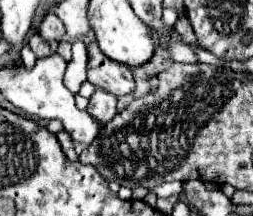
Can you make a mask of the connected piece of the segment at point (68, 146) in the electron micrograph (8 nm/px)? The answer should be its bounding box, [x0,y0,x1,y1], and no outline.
[56,131,78,161]

